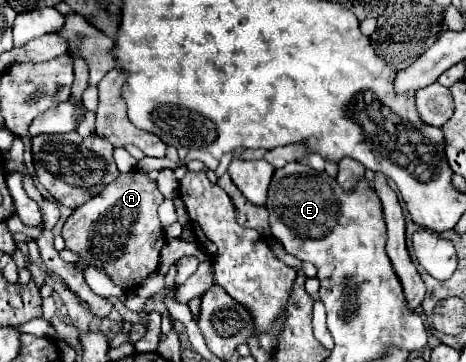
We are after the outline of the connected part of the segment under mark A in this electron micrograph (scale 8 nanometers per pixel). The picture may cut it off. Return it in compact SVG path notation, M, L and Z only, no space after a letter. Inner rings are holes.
M143 170L119 174L113 184L107 184L99 196L87 200L83 208L75 210L65 226L65 248L79 256L77 268L101 268L113 284L131 284L137 288L159 266L159 252L163 248L163 226L157 218L157 208L165 200L157 184Z

